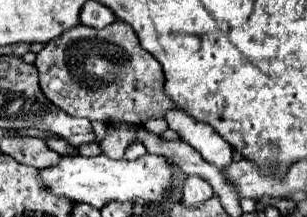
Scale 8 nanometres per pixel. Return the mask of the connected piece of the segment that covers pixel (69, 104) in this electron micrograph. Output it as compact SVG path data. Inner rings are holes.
M115 21L105 29L79 25L65 31L61 39L43 47L35 67L45 97L71 117L141 127L149 119L163 119L167 111L177 107L163 91L161 63L139 45L133 27L123 21Z

